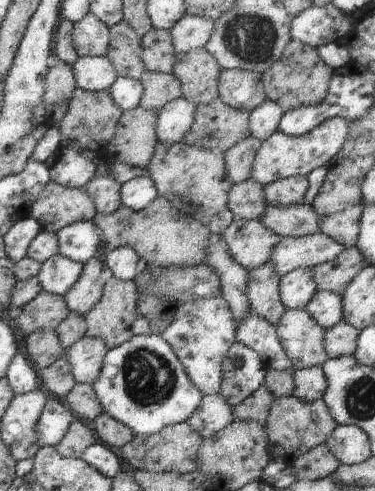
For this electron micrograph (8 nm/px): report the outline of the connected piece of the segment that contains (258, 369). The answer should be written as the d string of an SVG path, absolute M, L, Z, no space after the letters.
M236 341L223 358L220 393L234 407L264 385L267 367L258 353Z

